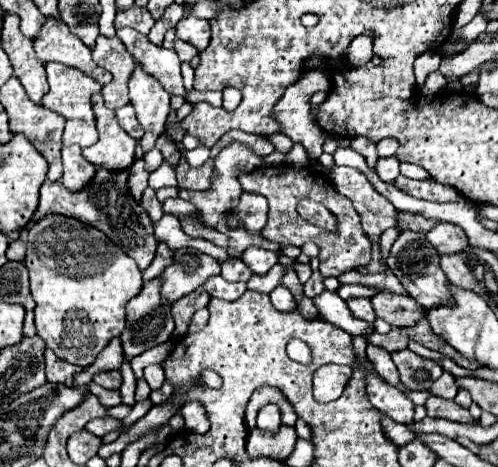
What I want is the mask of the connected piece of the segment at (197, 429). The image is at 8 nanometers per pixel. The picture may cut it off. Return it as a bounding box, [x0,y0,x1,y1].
[182,401,210,433]

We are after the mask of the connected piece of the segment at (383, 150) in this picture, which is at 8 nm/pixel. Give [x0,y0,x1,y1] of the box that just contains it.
[377,138,398,158]

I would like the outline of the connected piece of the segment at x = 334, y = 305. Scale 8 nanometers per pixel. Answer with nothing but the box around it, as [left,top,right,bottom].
[314,291,346,331]

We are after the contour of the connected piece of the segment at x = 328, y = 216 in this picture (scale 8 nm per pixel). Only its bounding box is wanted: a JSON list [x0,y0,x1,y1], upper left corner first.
[298,199,336,232]

